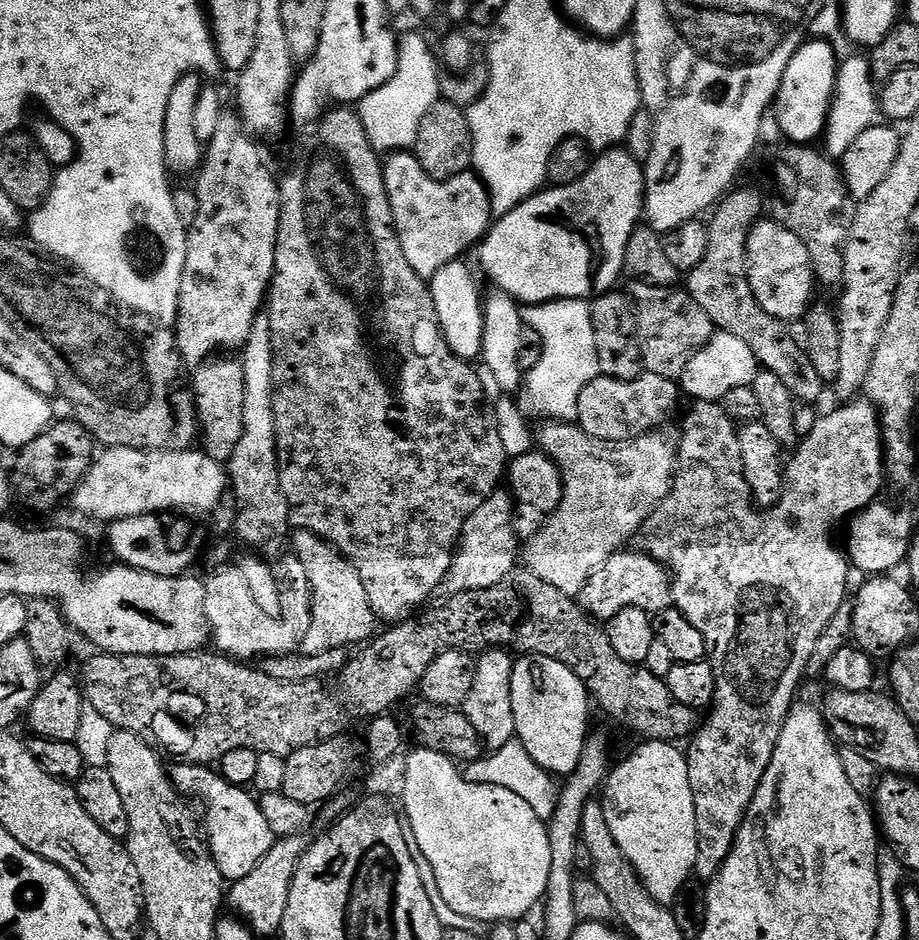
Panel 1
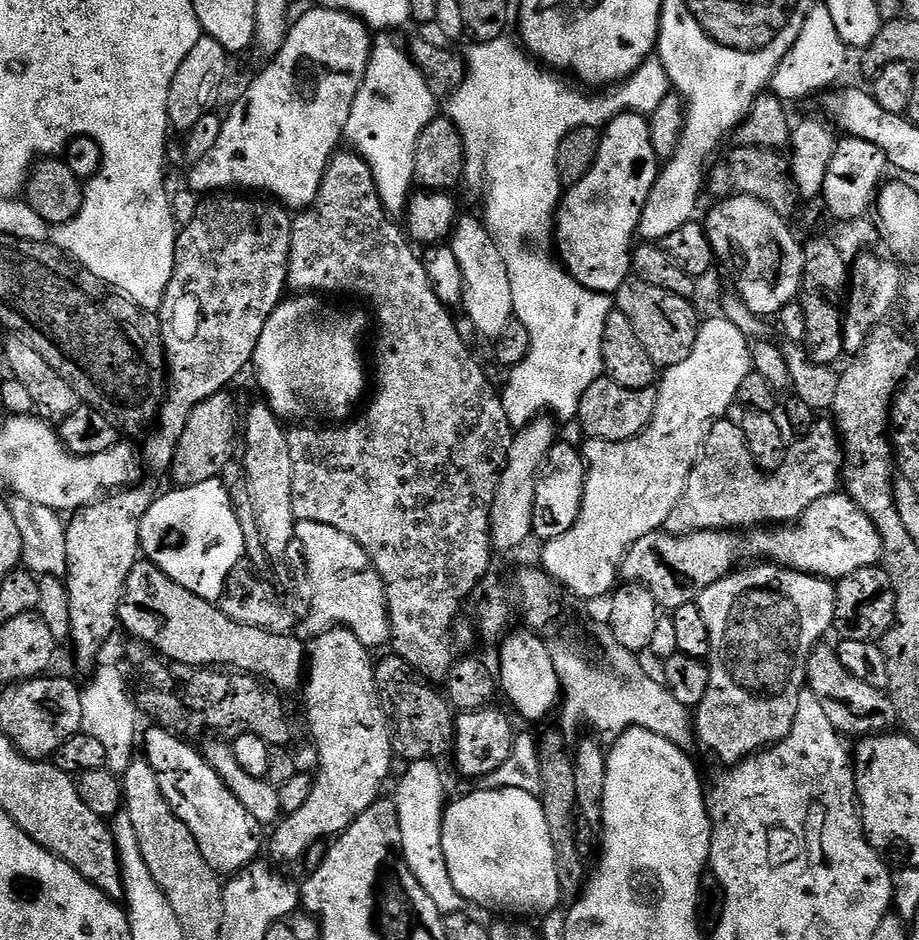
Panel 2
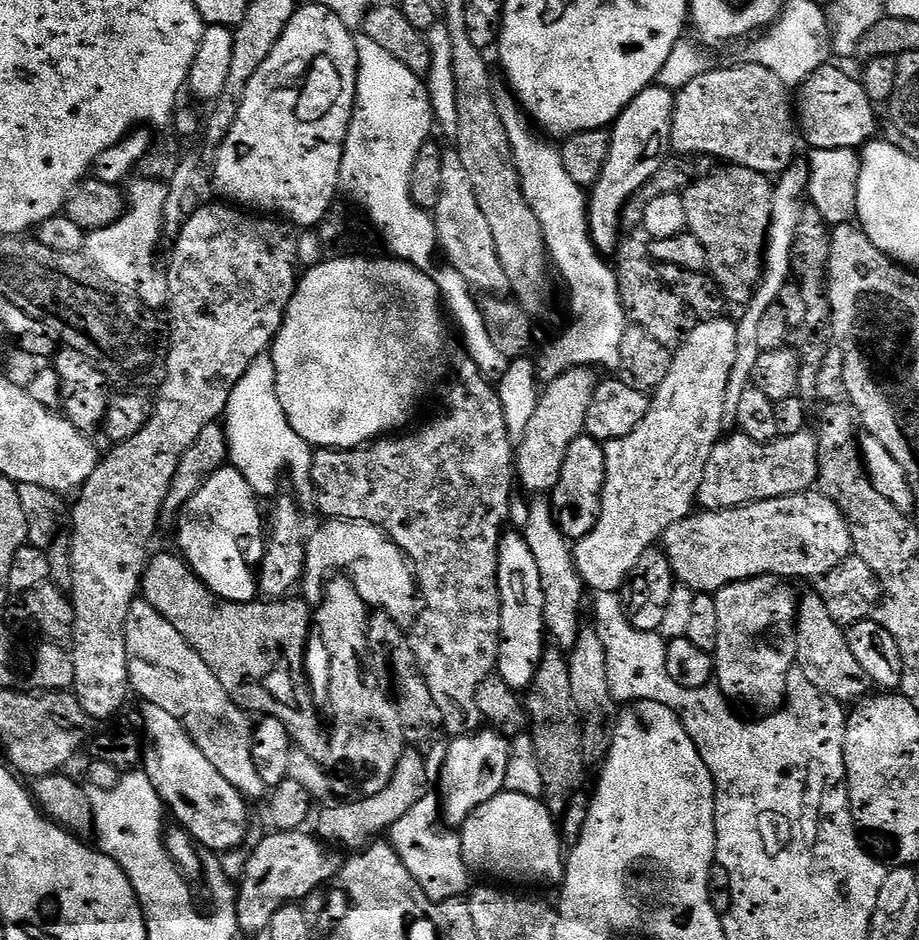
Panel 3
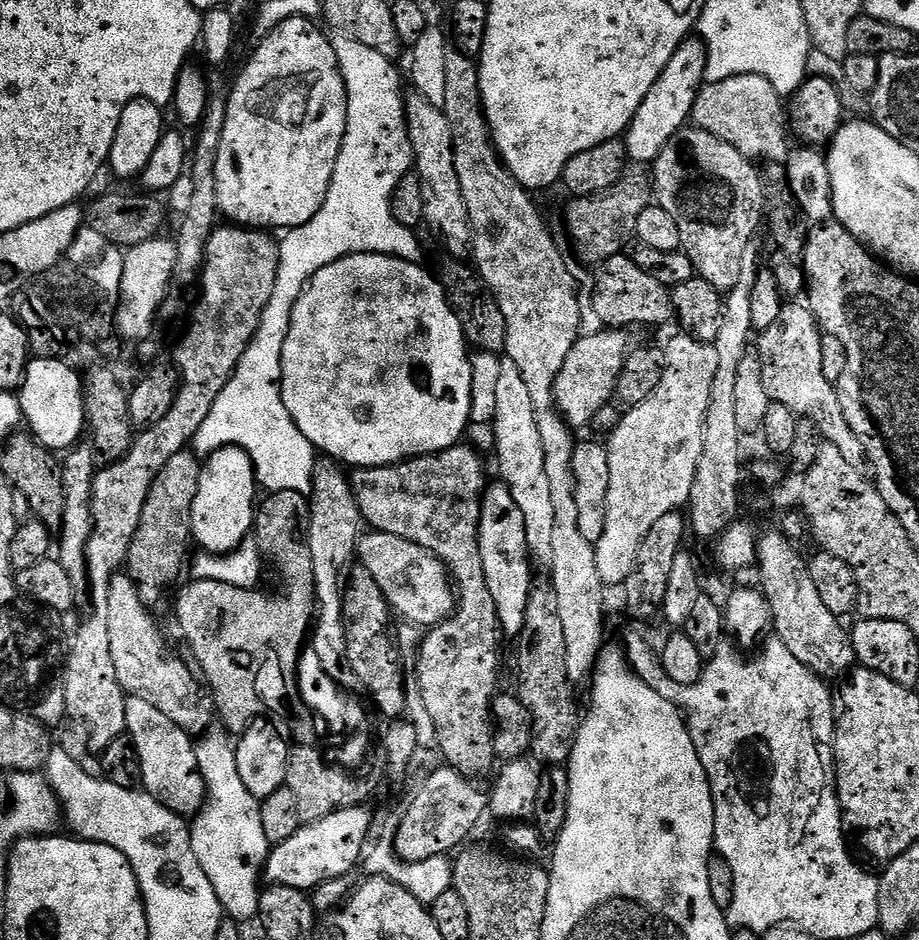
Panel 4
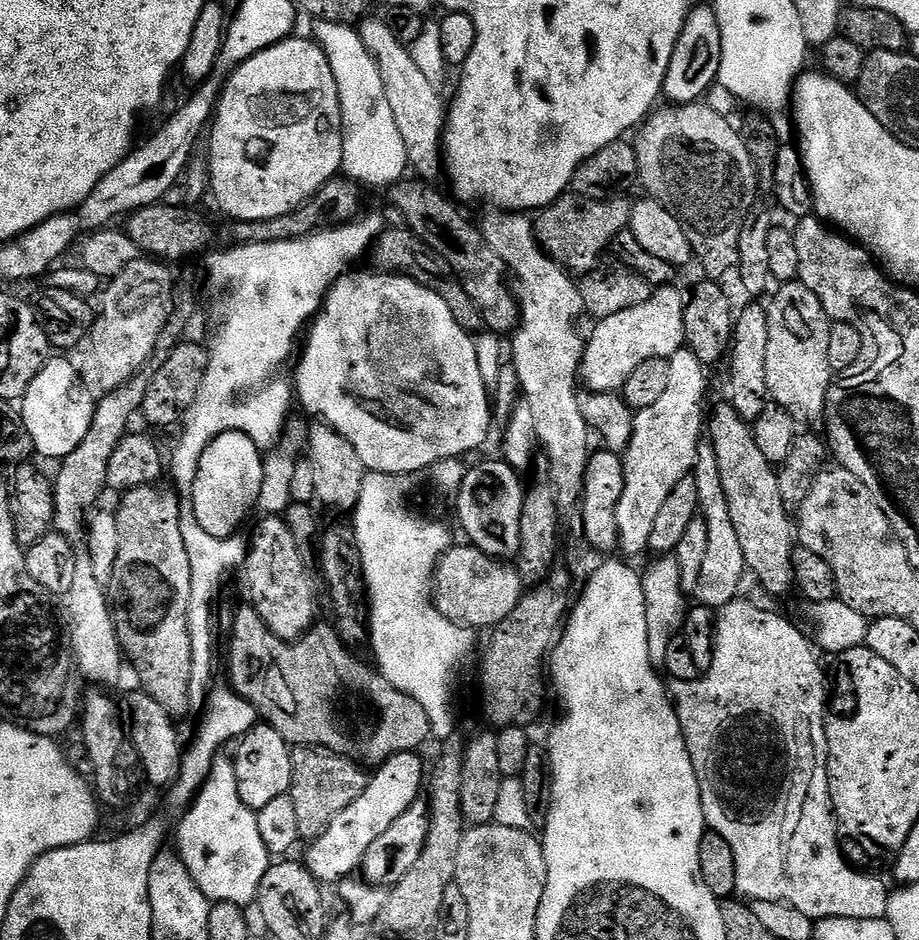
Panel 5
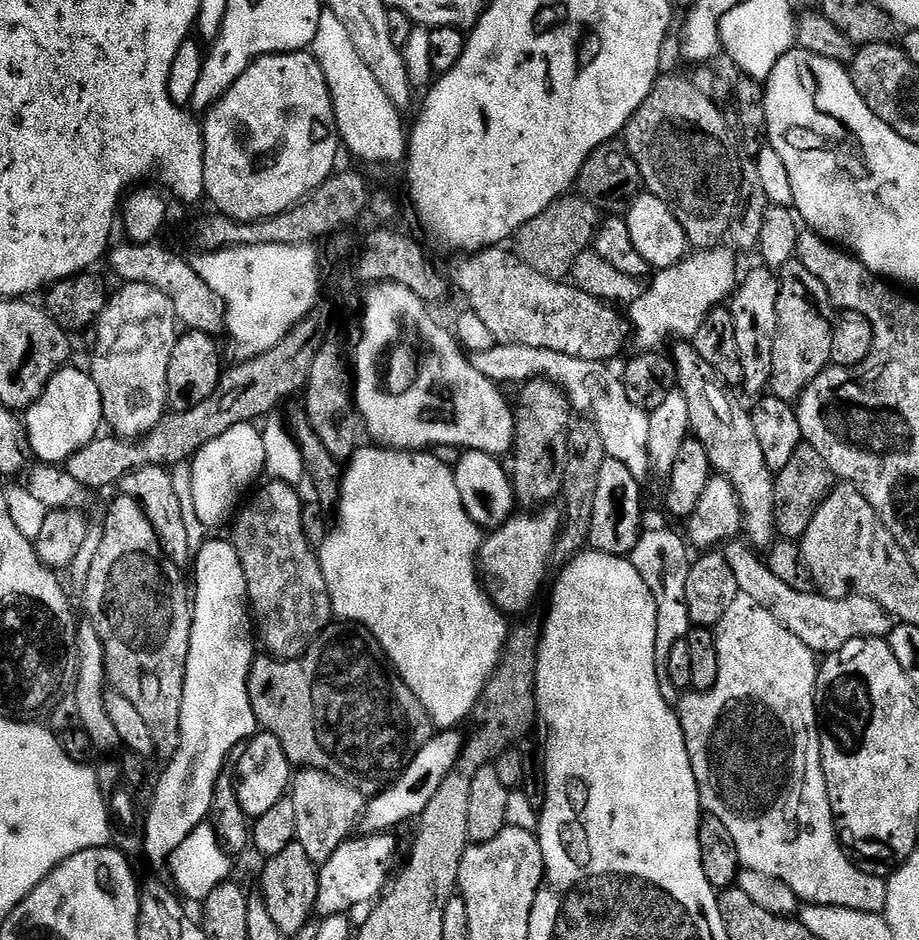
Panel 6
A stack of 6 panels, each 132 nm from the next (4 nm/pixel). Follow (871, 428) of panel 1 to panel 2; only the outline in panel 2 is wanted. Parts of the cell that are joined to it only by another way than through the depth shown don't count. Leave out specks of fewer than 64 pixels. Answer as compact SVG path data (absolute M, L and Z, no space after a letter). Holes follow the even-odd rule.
M725 418L715 424L716 469L708 468L699 473L694 487L670 514L667 531L677 534L706 530L722 532L787 525L798 521L818 499L835 493L841 487L844 449L839 431L831 419L817 419L813 428L795 441L794 455L785 460L781 468L770 473L765 472L752 456L743 427L730 421ZM760 562L755 566L741 567L726 578L714 582L714 586L706 589L704 595L700 597L698 601L700 613L706 618L712 638L712 655L710 657L708 693L702 698L698 707L698 740L699 742L701 740L724 763L724 766L735 766L741 760L746 760L748 757L756 755L757 752L762 752L764 749L772 747L773 744L782 742L790 734L796 721L800 699L808 683L808 663L812 652L816 649L816 645L827 637L824 635L827 634L828 627L832 628L836 623L836 587L837 585L833 581L820 576L797 572L792 568L781 567L777 563Z

